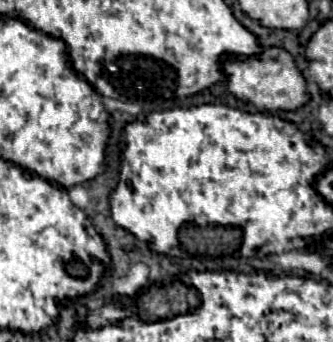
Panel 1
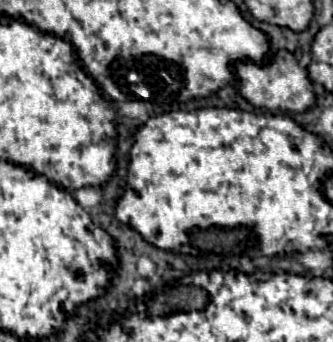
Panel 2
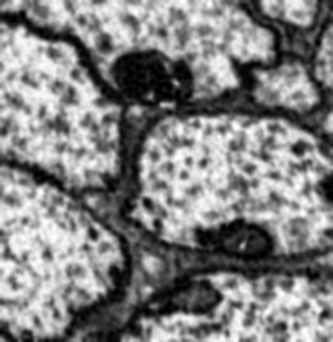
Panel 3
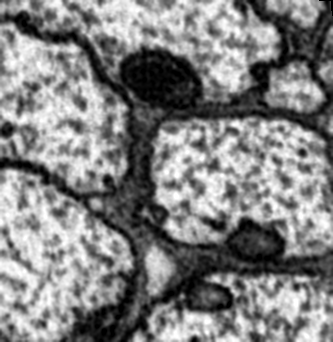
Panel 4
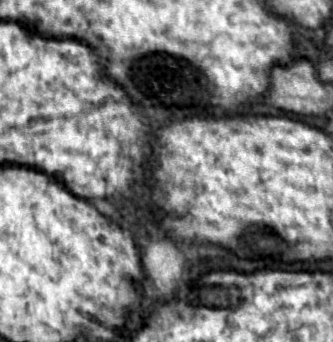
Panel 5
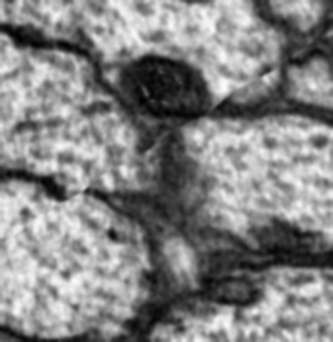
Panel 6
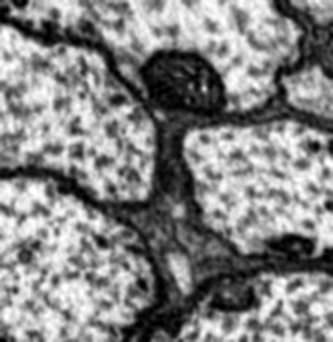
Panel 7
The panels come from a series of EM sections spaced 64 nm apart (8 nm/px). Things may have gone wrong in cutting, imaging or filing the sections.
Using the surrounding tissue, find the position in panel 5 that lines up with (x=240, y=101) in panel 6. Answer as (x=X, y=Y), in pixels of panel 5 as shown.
(x=230, y=107)

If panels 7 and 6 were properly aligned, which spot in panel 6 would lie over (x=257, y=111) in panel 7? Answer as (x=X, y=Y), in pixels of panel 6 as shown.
(x=267, y=105)

